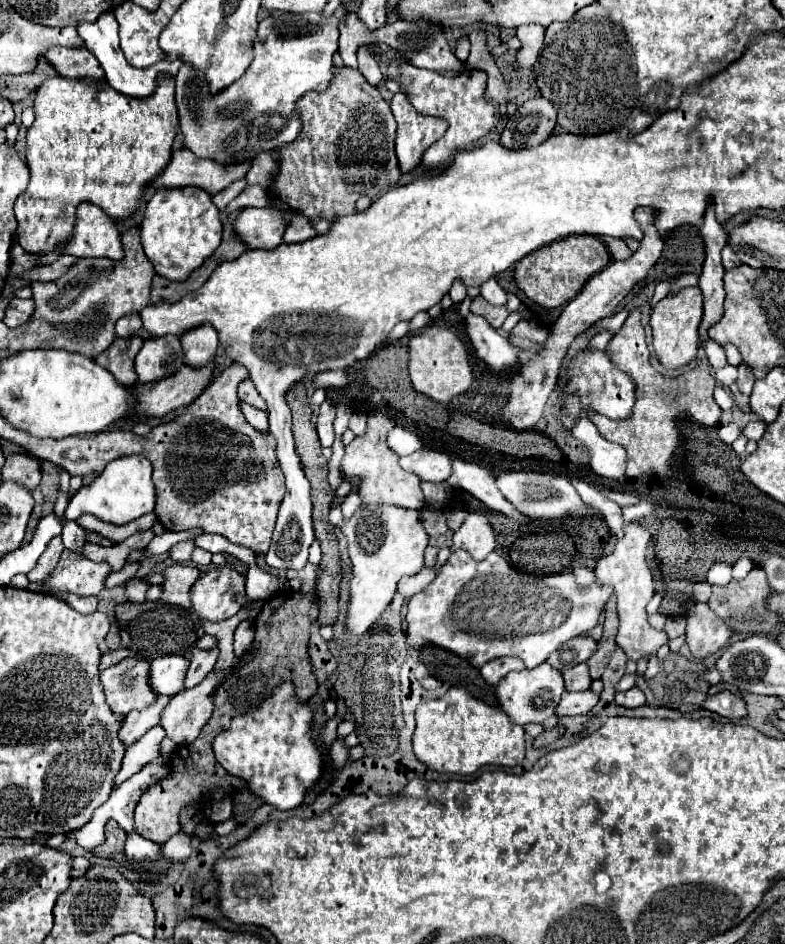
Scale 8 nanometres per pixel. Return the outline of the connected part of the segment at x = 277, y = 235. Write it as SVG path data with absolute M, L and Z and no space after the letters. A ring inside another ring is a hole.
M243 207L233 221L233 231L249 247L259 251L271 251L283 243L283 231L287 221L269 207Z

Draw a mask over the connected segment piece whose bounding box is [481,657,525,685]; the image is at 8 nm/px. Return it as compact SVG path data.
M499 657L499 659L493 659L493 661L489 661L489 663L485 663L483 667L481 667L481 677L487 681L487 683L491 683L491 685L495 685L501 677L505 677L509 671L521 671L525 665L523 665L523 661L521 659L517 659L517 657Z

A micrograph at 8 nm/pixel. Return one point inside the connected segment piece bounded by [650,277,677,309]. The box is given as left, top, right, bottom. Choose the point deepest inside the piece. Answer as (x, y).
(662, 289)

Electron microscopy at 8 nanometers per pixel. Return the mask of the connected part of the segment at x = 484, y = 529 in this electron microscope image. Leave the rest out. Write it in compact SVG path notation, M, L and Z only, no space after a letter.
M469 513L463 525L453 533L449 549L451 553L463 549L463 551L469 551L473 559L485 559L495 549L495 545L497 545L495 535L487 517Z

